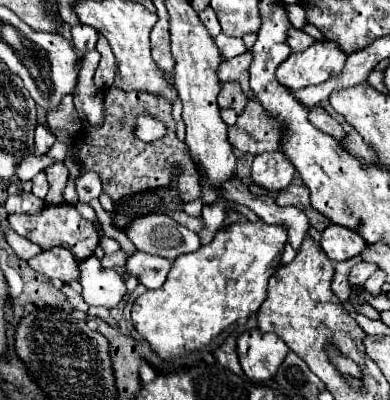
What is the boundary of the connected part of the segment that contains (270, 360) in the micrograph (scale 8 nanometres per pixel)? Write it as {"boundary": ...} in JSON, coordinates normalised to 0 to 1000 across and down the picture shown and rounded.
{"boundary":[[[654,820],[613,840],[608,880],[633,945],[669,960],[705,945],[741,870],[710,835],[679,835]]]}

